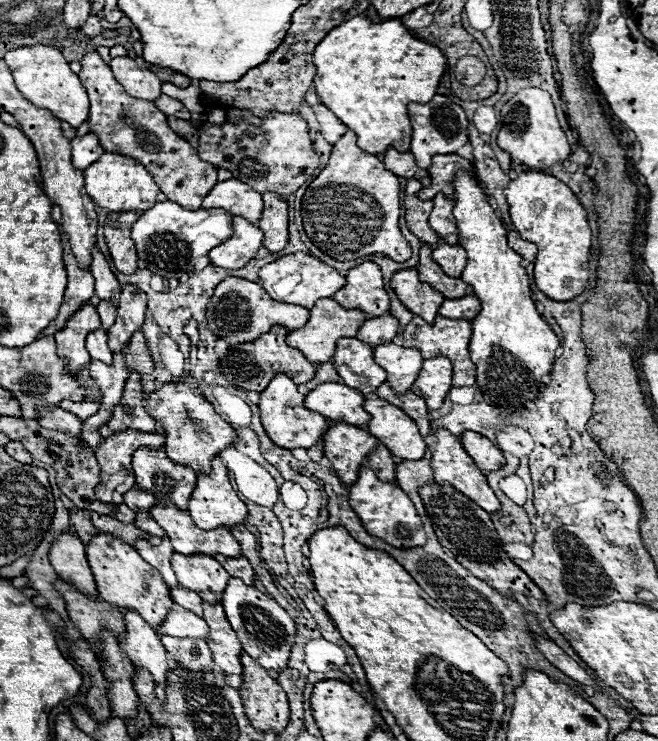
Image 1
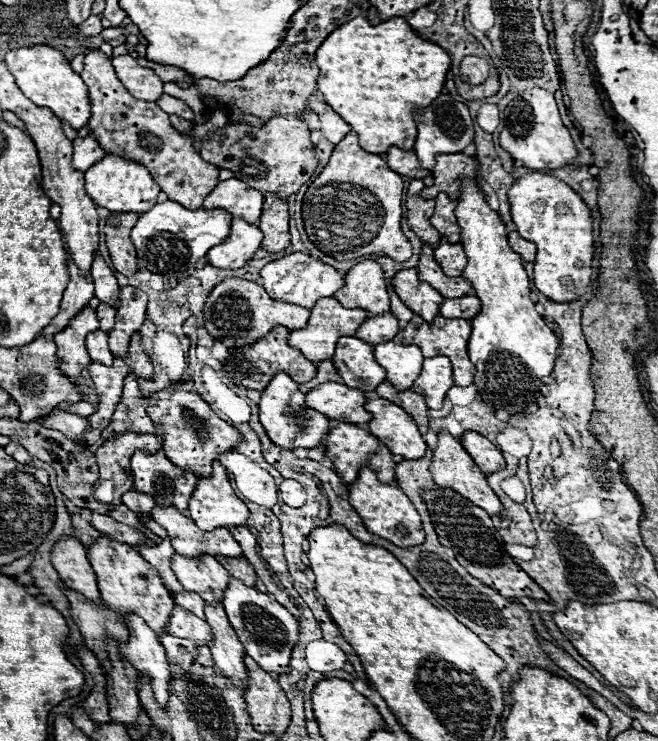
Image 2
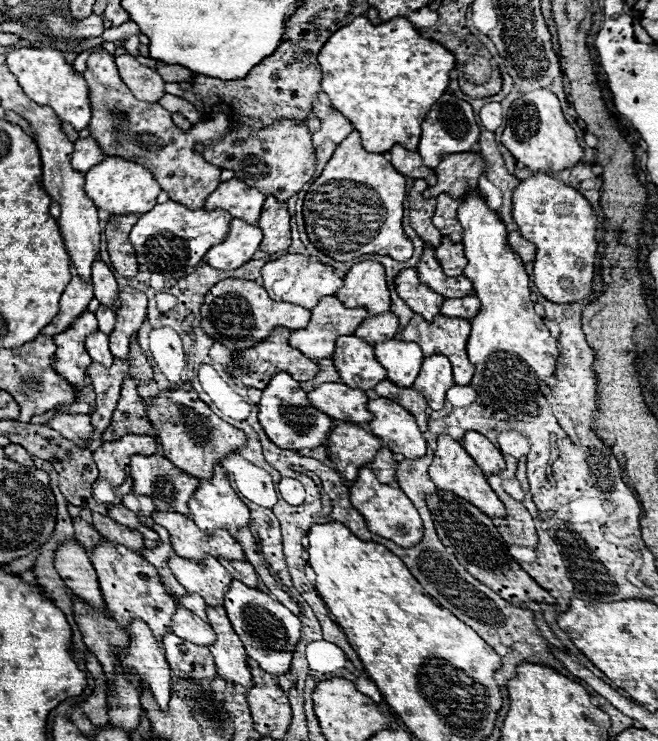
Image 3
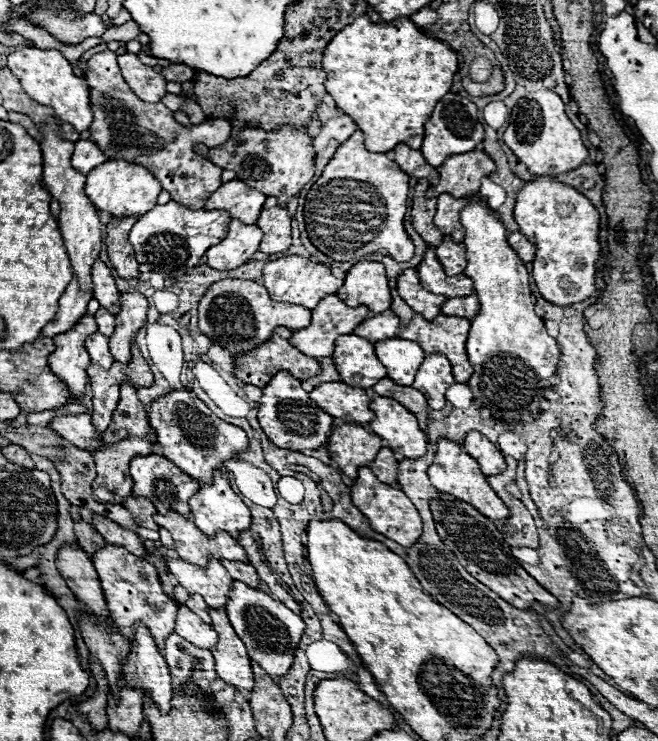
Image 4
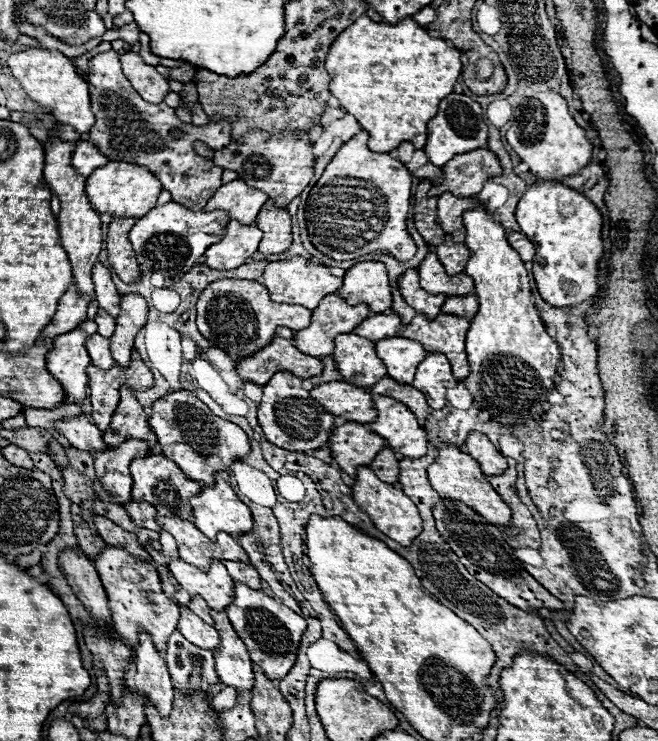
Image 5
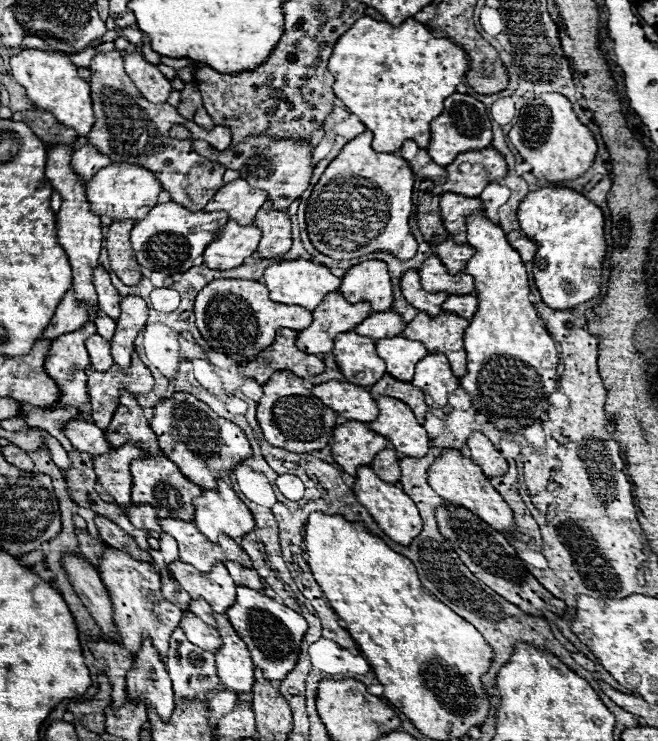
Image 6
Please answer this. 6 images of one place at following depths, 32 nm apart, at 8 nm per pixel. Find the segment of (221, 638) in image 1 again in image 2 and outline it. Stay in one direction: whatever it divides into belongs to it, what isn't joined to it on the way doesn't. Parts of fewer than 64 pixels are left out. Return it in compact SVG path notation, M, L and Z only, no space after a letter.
M206 604L204 614L206 614L206 622L212 628L212 640L208 642L208 648L212 650L216 668L224 676L228 676L228 678L236 676L242 680L242 684L246 684L248 674L246 674L246 666L242 662L244 648L238 642L236 632L232 630L232 626L224 614L222 604L218 604L218 606Z

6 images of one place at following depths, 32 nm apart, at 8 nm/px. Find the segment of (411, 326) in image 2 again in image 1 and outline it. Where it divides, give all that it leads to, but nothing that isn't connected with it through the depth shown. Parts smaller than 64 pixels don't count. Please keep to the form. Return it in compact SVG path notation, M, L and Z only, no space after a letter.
M414 316L412 322L404 328L404 346L406 348L416 348L422 358L436 358L436 356L446 356L454 364L454 388L470 388L476 384L476 366L470 360L470 338L472 338L472 324L468 320L452 320L438 316L434 324L424 322L422 318Z

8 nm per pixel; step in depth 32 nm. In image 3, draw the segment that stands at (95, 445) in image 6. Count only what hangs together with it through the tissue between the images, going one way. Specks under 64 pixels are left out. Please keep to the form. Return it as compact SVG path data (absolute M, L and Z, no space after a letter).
M58 412L46 422L48 428L52 430L58 430L60 434L64 434L64 438L76 442L78 446L90 446L88 442L88 436L92 434L92 426L90 426L90 416L82 416L82 414L64 414L64 412Z

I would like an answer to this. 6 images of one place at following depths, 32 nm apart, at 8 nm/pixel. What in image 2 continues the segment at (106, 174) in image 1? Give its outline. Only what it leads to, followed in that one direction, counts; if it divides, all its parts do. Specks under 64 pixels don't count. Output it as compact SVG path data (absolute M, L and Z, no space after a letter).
M106 154L100 162L92 164L86 172L86 192L96 206L108 208L110 212L144 212L156 204L160 186L152 180L150 172L132 160L120 158L116 154Z

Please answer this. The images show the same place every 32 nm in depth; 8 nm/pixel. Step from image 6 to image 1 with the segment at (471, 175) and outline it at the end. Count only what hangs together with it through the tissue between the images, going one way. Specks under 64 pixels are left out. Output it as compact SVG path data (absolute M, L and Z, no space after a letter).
M438 154L436 158L432 158L432 166L428 168L428 176L432 180L432 184L428 188L422 188L418 192L420 200L432 200L434 194L442 192L446 198L454 198L454 186L452 186L452 178L454 172L458 170L466 170L466 172L474 172L472 162L456 156L456 154Z

